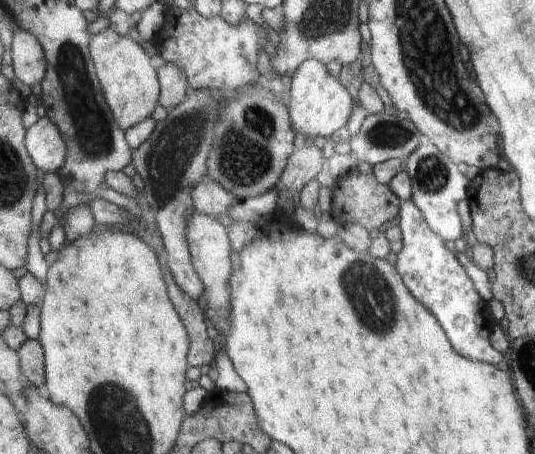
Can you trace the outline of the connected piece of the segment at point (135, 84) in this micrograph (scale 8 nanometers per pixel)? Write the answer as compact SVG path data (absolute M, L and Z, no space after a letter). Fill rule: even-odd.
M108 27L90 37L90 52L102 83L107 104L114 113L121 129L126 131L136 123L144 121L158 105L158 78L150 57L131 37L116 33Z

